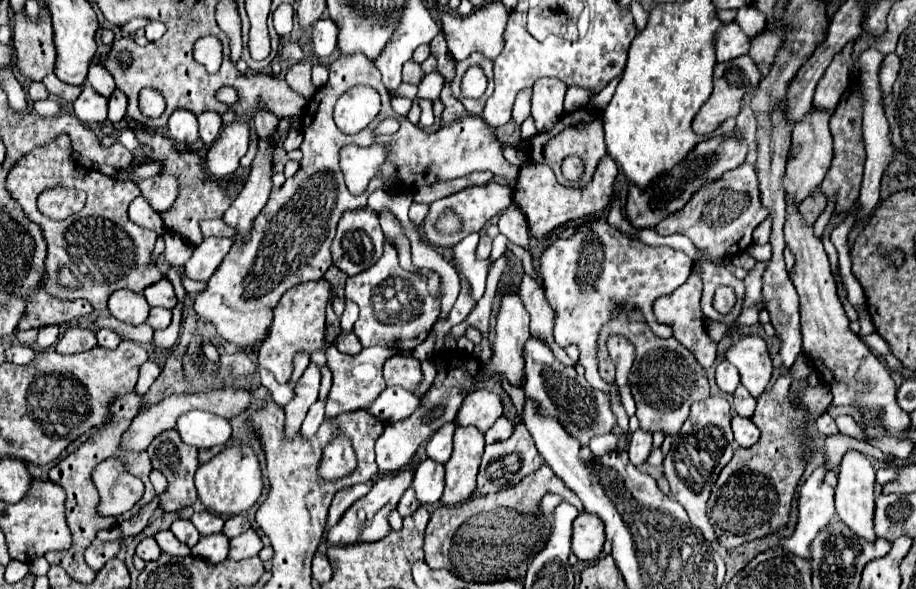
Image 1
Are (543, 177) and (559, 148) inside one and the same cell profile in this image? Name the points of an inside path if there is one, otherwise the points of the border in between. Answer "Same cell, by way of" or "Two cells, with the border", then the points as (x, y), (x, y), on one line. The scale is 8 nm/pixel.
Two cells, with the border (529, 160), (547, 164), (548, 167), (551, 167), (559, 184), (566, 187), (583, 189), (593, 181), (599, 162), (608, 155)

